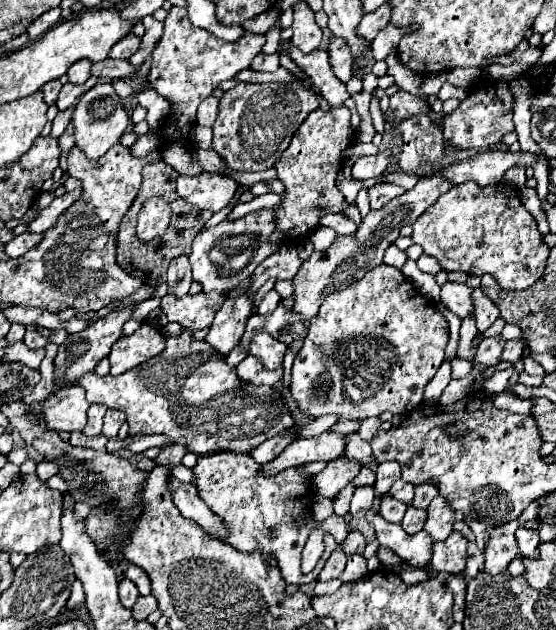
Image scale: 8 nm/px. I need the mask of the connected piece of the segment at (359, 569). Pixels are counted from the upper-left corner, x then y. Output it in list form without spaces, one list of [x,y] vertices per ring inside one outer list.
[[[353,554],[349,556],[349,562],[345,566],[345,570],[341,572],[341,580],[343,582],[357,582],[361,578],[365,578],[369,574],[367,570],[367,560],[363,554]]]

